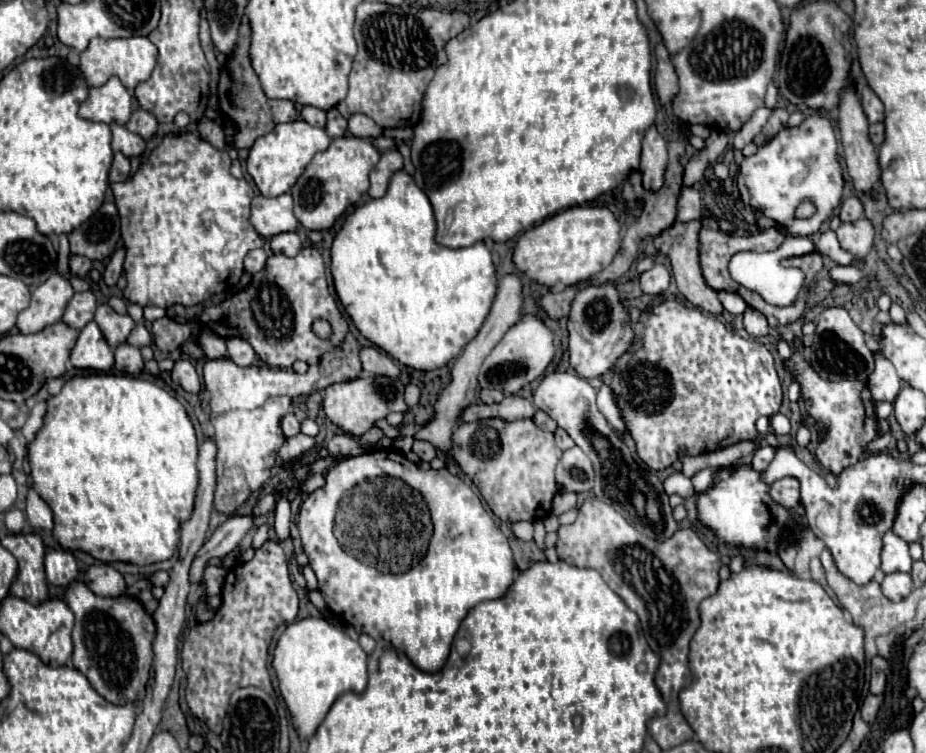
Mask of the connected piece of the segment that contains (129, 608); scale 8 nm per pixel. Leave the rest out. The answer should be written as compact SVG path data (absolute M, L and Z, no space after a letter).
M81 580L67 586L65 602L75 614L73 628L73 666L81 670L93 688L113 704L139 702L145 692L153 662L151 640L155 622L137 598L117 596L103 598L93 594Z

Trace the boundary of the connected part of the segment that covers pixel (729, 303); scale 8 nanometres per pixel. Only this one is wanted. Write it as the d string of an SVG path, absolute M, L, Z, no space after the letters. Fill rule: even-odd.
M719 292L719 300L725 306L725 310L733 316L743 316L747 310L745 300L739 294L729 294L729 292Z

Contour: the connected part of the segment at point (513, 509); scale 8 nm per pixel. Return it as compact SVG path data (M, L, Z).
M489 418L481 422L465 422L453 436L453 458L459 468L473 480L481 496L503 522L535 522L551 512L553 496L559 492L555 466L561 450L551 432L535 426L533 420L505 422Z

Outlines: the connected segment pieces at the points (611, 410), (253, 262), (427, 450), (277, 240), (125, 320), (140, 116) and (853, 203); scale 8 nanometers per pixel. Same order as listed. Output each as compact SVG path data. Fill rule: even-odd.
M603 384L601 390L597 392L597 408L599 412L607 418L607 422L611 424L611 428L617 432L617 434L627 434L627 426L625 426L625 420L623 420L623 414L621 414L621 408L615 400L615 392L611 390L609 384Z
M263 248L251 250L251 252L245 256L245 270L247 270L249 274L255 274L255 272L259 272L259 270L265 268L265 260L267 260L267 256L265 256Z
M415 440L413 452L415 452L421 460L425 460L425 462L431 462L431 460L437 456L435 448L433 448L429 442L423 442L423 440Z
M281 232L271 238L271 250L275 254L295 256L301 250L301 240L299 240L297 232Z
M109 304L97 306L95 322L99 324L99 328L111 348L117 348L119 344L123 344L125 338L129 336L129 332L135 328L135 322L131 320L131 316L117 314L115 310L111 310Z
M137 108L133 114L131 114L131 118L129 118L129 122L125 124L131 132L135 132L135 134L139 134L143 140L149 140L155 132L157 132L157 120L153 118L153 114L149 114L147 110L141 110L141 108Z
M851 196L843 202L841 206L841 220L843 222L855 222L857 218L863 216L863 202L857 198L857 196Z

